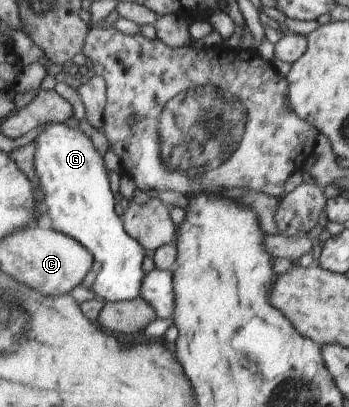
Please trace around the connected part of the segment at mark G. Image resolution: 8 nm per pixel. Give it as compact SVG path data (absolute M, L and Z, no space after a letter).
M50 122L37 136L34 166L44 192L44 203L52 221L51 227L58 232L73 236L94 255L94 266L84 279L83 286L107 302L131 301L142 294L143 269L141 269L140 241L129 235L121 215L121 208L115 203L115 195L109 183L109 170L105 167L103 155L93 145L93 139L81 129L70 127L63 122Z

